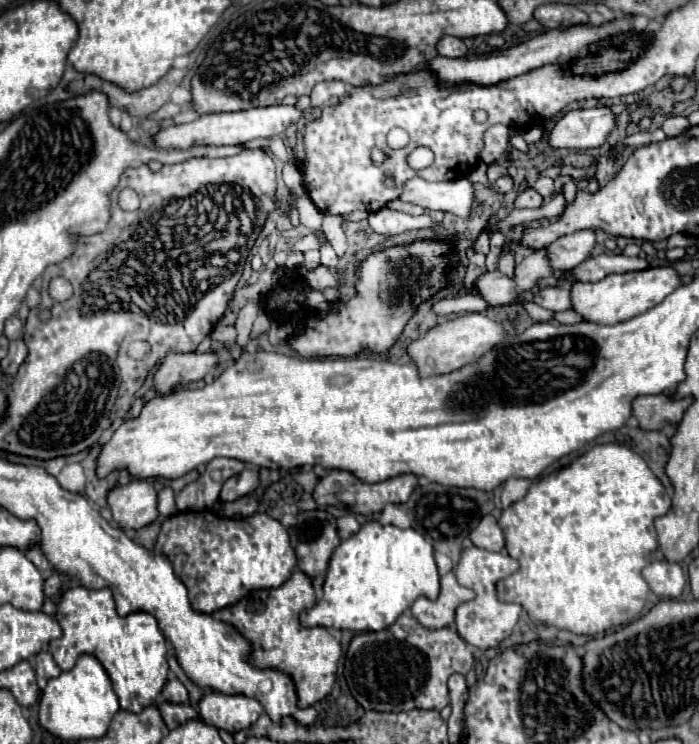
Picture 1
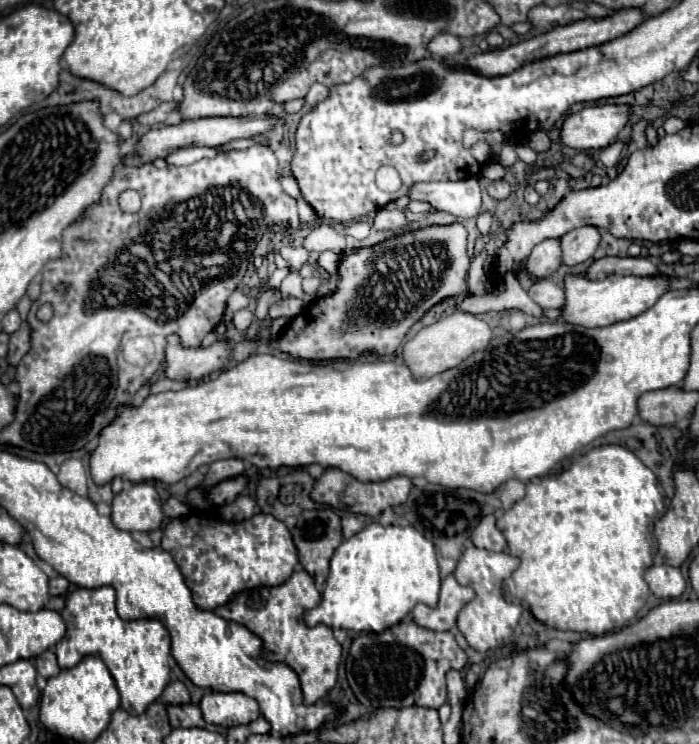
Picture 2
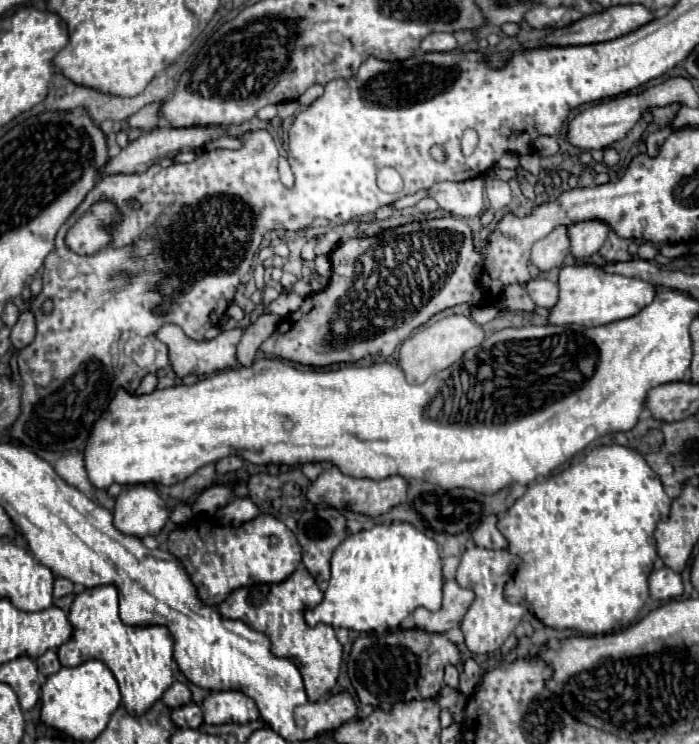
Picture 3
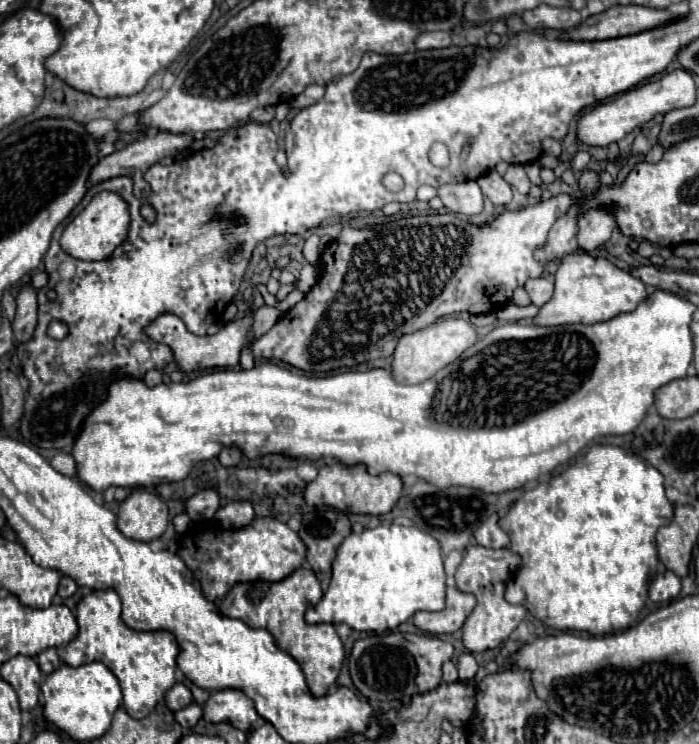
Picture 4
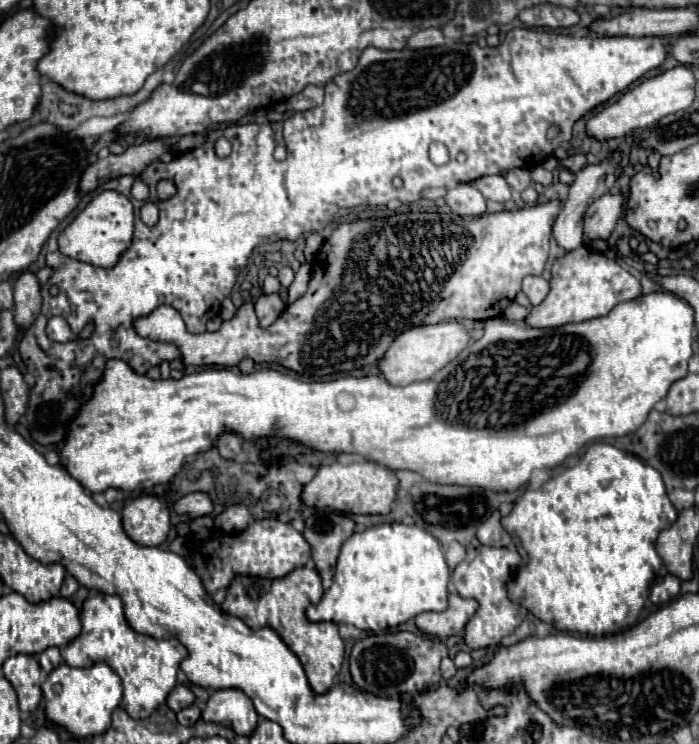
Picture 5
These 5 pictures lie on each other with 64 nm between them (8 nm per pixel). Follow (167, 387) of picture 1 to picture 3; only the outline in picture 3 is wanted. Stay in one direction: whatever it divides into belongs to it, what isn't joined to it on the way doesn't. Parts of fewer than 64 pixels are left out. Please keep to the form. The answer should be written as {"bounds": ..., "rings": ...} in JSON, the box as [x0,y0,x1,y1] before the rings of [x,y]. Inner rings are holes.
{"bounds":[156,324,242,378],"rings":[[[164,324],[164,326],[156,332],[156,338],[168,346],[174,374],[176,374],[178,378],[184,378],[184,376],[188,376],[188,374],[200,376],[200,374],[210,374],[210,372],[216,372],[216,370],[224,370],[224,368],[236,366],[236,344],[238,344],[240,338],[242,338],[242,328],[232,328],[232,330],[220,332],[220,334],[218,334],[216,338],[212,338],[212,340],[196,342],[196,340],[188,338],[188,336],[182,332],[180,326],[176,326],[176,324]]]}

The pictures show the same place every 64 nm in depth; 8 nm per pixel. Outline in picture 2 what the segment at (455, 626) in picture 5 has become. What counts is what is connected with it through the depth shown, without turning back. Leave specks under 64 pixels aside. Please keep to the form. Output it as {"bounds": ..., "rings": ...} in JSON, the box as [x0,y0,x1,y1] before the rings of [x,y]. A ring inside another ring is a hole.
{"bounds":[412,576,474,630],"rings":[[[448,576],[442,580],[442,592],[440,592],[440,602],[436,608],[428,608],[426,604],[418,604],[412,610],[412,618],[418,626],[428,628],[428,630],[450,630],[456,626],[458,612],[464,608],[474,598],[472,588],[460,586],[454,576]]]}

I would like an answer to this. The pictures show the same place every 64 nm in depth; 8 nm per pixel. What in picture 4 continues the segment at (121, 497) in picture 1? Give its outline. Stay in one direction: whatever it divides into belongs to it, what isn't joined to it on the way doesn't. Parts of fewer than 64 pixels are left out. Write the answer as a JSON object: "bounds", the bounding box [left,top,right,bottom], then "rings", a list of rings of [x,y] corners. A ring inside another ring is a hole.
{"bounds":[118,490,168,542],"rings":[[[134,490],[118,510],[118,528],[124,536],[140,542],[152,542],[168,526],[168,506],[146,490]]]}

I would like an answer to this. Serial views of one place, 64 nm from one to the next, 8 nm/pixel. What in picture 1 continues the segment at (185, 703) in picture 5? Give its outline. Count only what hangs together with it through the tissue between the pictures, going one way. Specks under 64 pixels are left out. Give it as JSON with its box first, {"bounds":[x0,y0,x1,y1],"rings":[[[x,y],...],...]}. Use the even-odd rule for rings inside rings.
{"bounds":[160,678,188,704],"rings":[[[170,678],[160,694],[162,700],[166,702],[174,702],[174,704],[184,704],[188,702],[188,690],[184,688],[184,684],[178,678]]]}

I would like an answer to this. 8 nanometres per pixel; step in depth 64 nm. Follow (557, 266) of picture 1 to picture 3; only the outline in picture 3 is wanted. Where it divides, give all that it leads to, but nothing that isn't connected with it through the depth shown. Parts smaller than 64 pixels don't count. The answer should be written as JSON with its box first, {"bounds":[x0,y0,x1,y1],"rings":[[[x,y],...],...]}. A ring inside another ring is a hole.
{"bounds":[568,220,610,260],"rings":[[[584,220],[584,222],[572,224],[568,232],[570,232],[572,256],[576,260],[586,260],[594,252],[598,252],[598,248],[604,244],[604,240],[608,238],[610,226],[602,220]]]}

